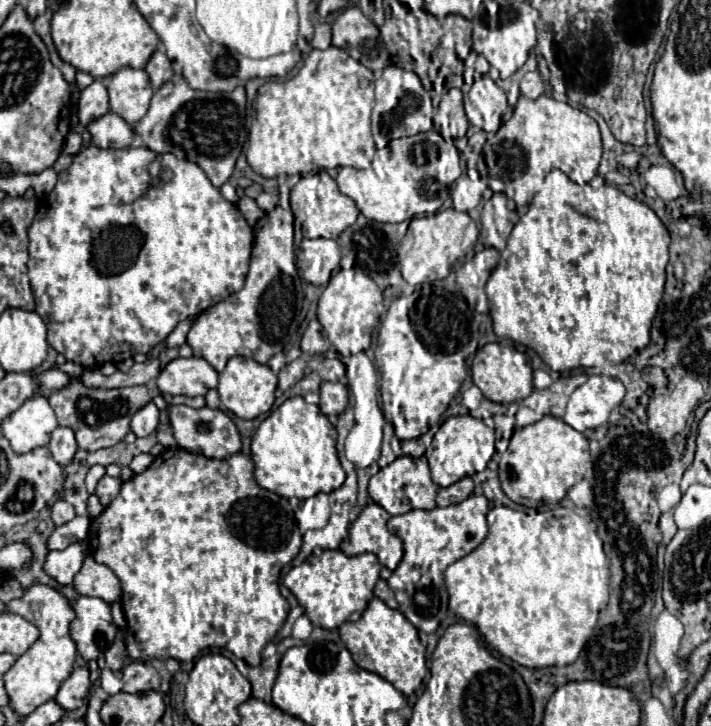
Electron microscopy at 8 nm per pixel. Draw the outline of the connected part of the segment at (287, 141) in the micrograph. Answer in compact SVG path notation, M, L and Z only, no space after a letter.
M330 46L328 50L312 50L300 72L286 82L266 82L258 88L252 112L252 126L248 136L248 164L264 176L276 178L280 174L308 174L330 168L370 168L376 154L374 138L370 132L370 112L374 104L374 74L358 60L352 60L344 50Z

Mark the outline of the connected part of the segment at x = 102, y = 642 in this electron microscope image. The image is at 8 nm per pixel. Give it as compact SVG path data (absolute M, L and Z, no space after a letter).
M80 596L74 612L76 618L70 624L70 636L84 660L96 660L110 648L118 630L110 614L110 604L102 598Z

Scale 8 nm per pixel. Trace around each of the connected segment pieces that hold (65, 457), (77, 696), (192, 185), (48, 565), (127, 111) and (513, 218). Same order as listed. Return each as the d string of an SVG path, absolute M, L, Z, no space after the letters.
M56 428L52 432L52 438L50 438L50 444L48 444L54 460L60 464L60 466L68 466L72 460L74 460L74 454L78 450L78 444L74 440L74 432L70 428Z
M76 666L70 678L60 686L56 702L62 704L66 710L76 710L84 704L88 690L90 690L90 672L86 666Z
M86 146L80 154L74 156L70 168L58 174L54 190L44 200L46 202L40 204L32 228L28 230L30 236L28 276L36 298L36 312L42 316L42 320L48 326L48 344L56 352L64 354L66 360L72 360L84 368L100 368L106 362L118 364L122 360L132 358L138 352L148 354L156 344L168 338L168 334L176 328L178 322L208 310L210 306L222 302L232 292L238 292L244 286L244 278L250 266L252 242L254 242L252 228L248 226L238 206L228 202L220 194L220 190L212 186L212 182L198 164L192 164L188 160L178 160L172 154L156 154L148 148L136 148L136 146L128 146L122 150L112 150L112 148L100 150L96 146Z
M76 542L64 550L48 552L44 562L46 574L62 586L74 586L74 576L82 566L84 550L86 550L86 542Z
M120 68L110 76L110 110L122 116L130 126L148 112L152 94L154 90L148 84L148 76L144 76L144 70Z
M494 193L484 204L484 210L482 210L480 242L486 248L496 248L502 252L506 248L507 238L518 220L514 200L503 193Z

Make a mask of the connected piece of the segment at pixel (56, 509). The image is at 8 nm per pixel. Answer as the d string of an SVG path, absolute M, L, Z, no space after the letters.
M62 498L54 502L54 506L52 506L52 520L54 520L56 526L62 526L62 524L70 522L74 516L76 516L76 512L74 512L74 506L70 502L66 502Z

